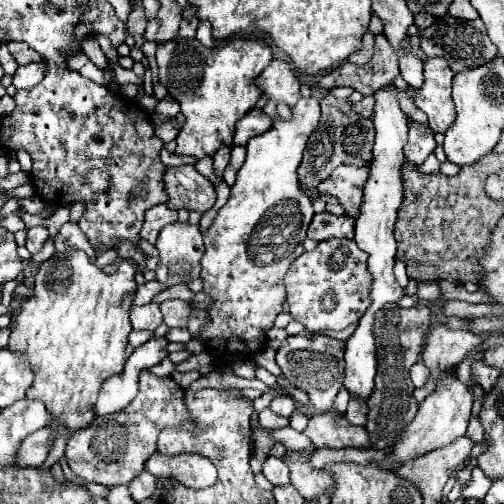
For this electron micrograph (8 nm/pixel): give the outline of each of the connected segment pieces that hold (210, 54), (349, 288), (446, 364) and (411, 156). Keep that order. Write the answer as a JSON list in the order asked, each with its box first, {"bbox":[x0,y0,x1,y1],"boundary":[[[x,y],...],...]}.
[{"bbox":[156,39,272,159],"boundary":[[[196,39],[188,43],[170,41],[156,49],[156,61],[160,83],[168,89],[168,95],[180,103],[186,117],[176,137],[178,147],[174,153],[204,159],[206,155],[214,155],[222,145],[232,145],[238,119],[242,119],[262,95],[256,79],[264,67],[270,65],[272,51],[266,43],[256,39],[224,43],[224,47],[214,51]]]},{"bbox":[286,237,372,331],"boundary":[[[348,237],[320,241],[314,251],[302,253],[286,271],[286,293],[290,315],[308,331],[342,331],[358,323],[370,301],[372,275],[366,267],[364,251]]]},{"bbox":[414,323,490,403],"boundary":[[[446,323],[432,325],[428,331],[428,337],[426,337],[426,347],[422,351],[422,361],[430,369],[430,379],[424,387],[414,391],[416,401],[422,403],[434,391],[434,379],[438,373],[448,371],[454,365],[458,365],[464,359],[464,355],[468,353],[468,349],[482,345],[488,337],[490,335],[476,337],[470,331],[448,329]]]},{"bbox":[404,121,436,165],"boundary":[[[412,121],[410,131],[408,131],[408,145],[404,147],[406,161],[412,165],[420,165],[434,151],[434,147],[436,147],[436,141],[434,141],[432,129],[422,123]]]}]

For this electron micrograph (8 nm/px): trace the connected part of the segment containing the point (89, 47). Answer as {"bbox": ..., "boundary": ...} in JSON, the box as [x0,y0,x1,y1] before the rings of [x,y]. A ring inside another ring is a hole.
{"bbox":[81,38,110,67],"boundary":[[[88,38],[81,43],[82,51],[98,67],[110,67],[98,42],[94,38]]]}

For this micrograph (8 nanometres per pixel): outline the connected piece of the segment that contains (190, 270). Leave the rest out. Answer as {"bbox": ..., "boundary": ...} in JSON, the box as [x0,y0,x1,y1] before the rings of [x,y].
{"bbox":[156,223,204,287],"boundary":[[[172,223],[162,229],[156,249],[160,261],[156,267],[156,281],[170,287],[188,283],[200,275],[200,257],[204,255],[202,233],[198,225]]]}

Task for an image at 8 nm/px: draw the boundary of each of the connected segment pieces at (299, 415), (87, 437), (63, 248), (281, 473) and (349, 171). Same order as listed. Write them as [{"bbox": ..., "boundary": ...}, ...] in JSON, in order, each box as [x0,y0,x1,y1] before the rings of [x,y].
[{"bbox":[290,409,308,431],"boundary":[[[296,409],[296,411],[292,413],[292,417],[290,417],[290,427],[296,429],[296,431],[304,431],[304,429],[306,429],[306,423],[308,423],[306,413],[304,413],[302,409]]]},{"bbox":[66,371,188,487],"boundary":[[[142,371],[138,379],[138,395],[134,401],[108,417],[98,417],[88,429],[76,431],[68,437],[66,459],[70,469],[90,481],[106,487],[126,485],[144,471],[146,459],[156,451],[156,437],[164,427],[184,425],[188,409],[184,409],[184,389],[170,377],[156,377]]]},{"bbox":[54,223,96,257],"boundary":[[[66,223],[66,225],[60,229],[58,237],[54,239],[54,245],[56,245],[56,253],[58,253],[60,257],[70,251],[68,247],[80,249],[80,251],[84,251],[88,257],[90,257],[90,255],[96,255],[94,249],[92,249],[92,245],[88,243],[88,239],[84,237],[84,233],[80,231],[80,227],[78,227],[76,223]]]},{"bbox":[262,457,290,485],"boundary":[[[268,457],[264,461],[262,475],[272,483],[272,485],[288,485],[290,483],[290,473],[288,467],[284,467],[284,461],[278,457]]]},{"bbox":[318,167,368,203],"boundary":[[[338,167],[330,173],[326,181],[318,187],[320,193],[334,195],[338,199],[346,195],[357,195],[358,203],[362,203],[364,183],[368,179],[368,167]]]}]

